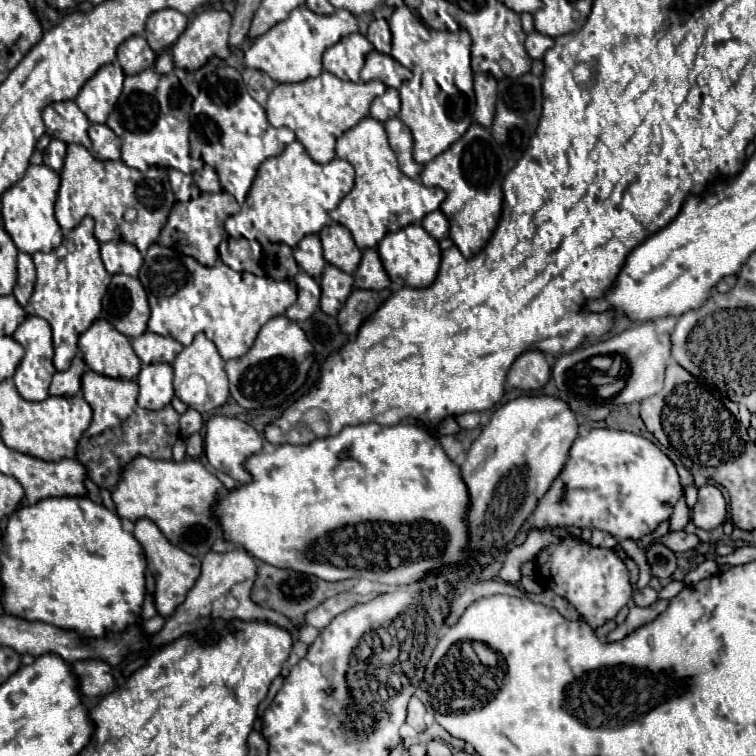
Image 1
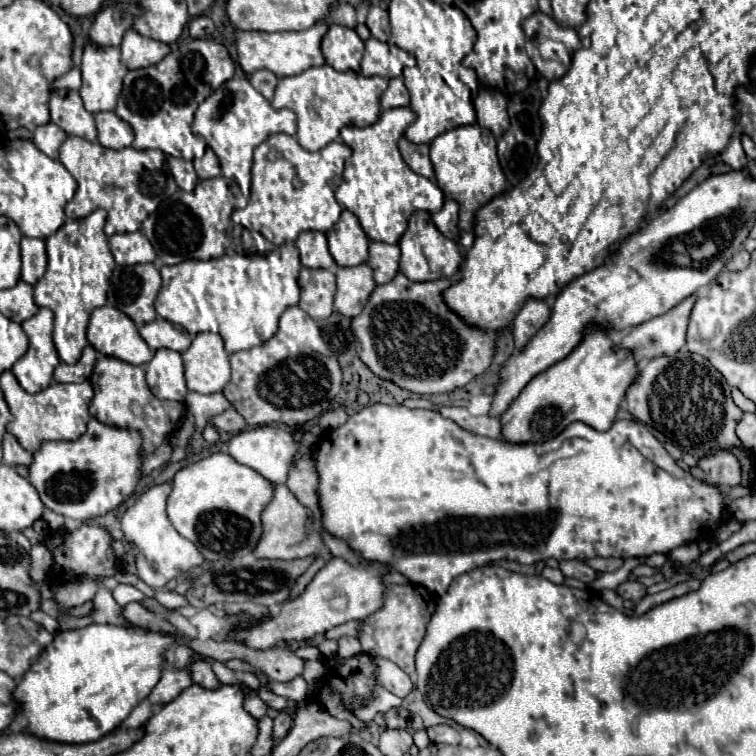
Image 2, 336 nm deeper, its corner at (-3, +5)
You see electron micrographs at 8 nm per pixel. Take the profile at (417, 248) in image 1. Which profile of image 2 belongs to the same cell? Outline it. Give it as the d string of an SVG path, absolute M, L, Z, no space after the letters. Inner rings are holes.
M418 210L418 212L412 214L412 218L408 222L408 230L404 232L398 246L402 250L400 272L412 282L428 282L428 280L436 280L436 278L450 278L462 264L462 254L460 254L458 244L454 240L446 238L444 234L440 234L440 230L436 230L430 214L424 212L424 210Z

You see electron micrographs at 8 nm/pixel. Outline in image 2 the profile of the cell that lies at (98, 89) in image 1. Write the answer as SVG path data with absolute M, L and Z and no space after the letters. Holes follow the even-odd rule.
M88 42L82 54L82 88L84 108L92 114L116 108L122 80L128 72L116 46L96 46Z

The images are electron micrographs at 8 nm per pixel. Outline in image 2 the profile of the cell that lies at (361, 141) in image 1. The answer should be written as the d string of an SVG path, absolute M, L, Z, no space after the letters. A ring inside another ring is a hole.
M410 106L384 110L376 124L366 128L344 126L340 130L342 140L352 148L350 162L346 162L342 184L336 190L336 200L356 214L370 240L396 244L408 226L408 218L416 210L438 212L444 204L442 190L428 178L410 170L398 152L398 140L406 126L414 122L416 114Z

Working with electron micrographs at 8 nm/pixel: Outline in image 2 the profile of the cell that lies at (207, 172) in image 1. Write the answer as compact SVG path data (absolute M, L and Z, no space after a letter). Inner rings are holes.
M206 148L206 154L204 154L202 158L196 158L196 160L194 160L194 168L196 168L196 174L198 174L200 180L220 176L218 158L216 158L216 154L214 154L210 148Z

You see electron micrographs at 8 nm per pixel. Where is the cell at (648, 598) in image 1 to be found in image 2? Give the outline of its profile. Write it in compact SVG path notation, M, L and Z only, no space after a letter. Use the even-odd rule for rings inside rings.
M626 580L624 584L620 584L620 586L616 588L616 592L618 592L624 600L632 600L632 602L638 602L638 600L642 600L642 598L646 596L646 588L644 588L640 582L636 582L636 580Z

